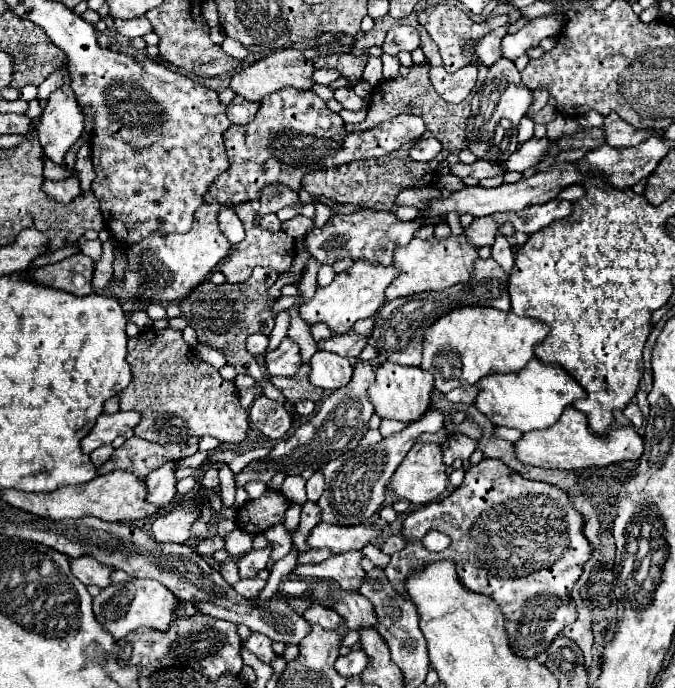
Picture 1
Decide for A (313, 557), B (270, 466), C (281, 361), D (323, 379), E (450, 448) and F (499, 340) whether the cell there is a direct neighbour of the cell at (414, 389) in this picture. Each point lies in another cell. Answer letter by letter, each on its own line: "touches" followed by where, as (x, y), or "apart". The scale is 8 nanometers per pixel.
A: apart
B: touches (367, 390)
C: apart
D: apart
E: apart
F: touches (430, 374)

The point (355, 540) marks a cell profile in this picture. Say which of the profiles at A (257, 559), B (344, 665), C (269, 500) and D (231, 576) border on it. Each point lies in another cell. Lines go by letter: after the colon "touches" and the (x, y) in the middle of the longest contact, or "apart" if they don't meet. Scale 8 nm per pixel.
A: apart
B: apart
C: apart
D: apart

